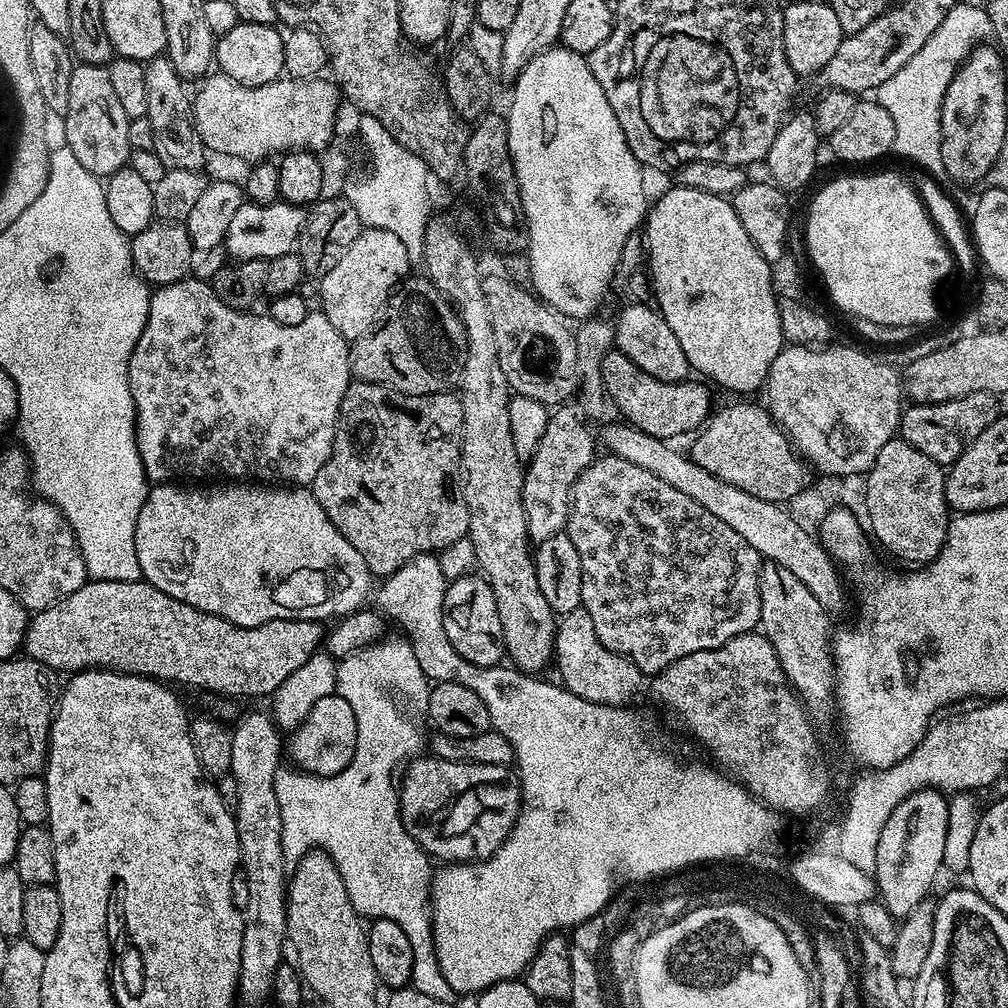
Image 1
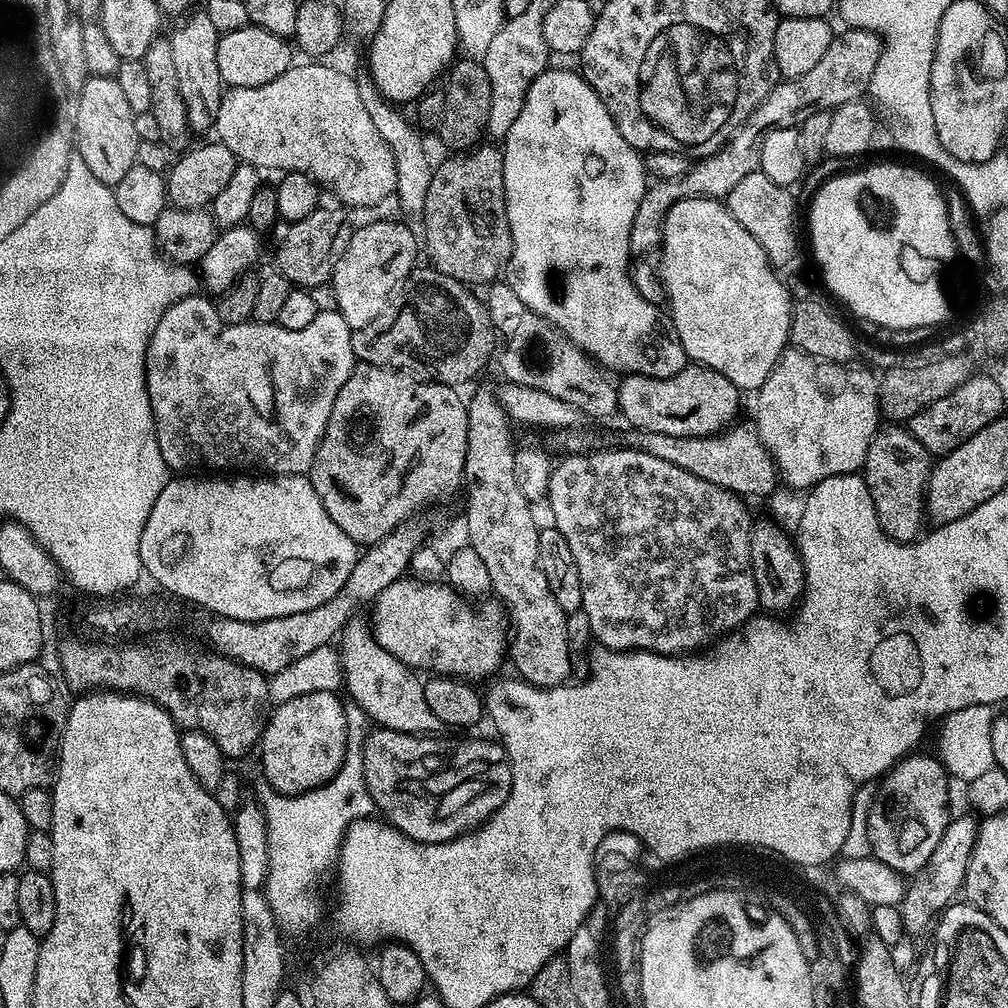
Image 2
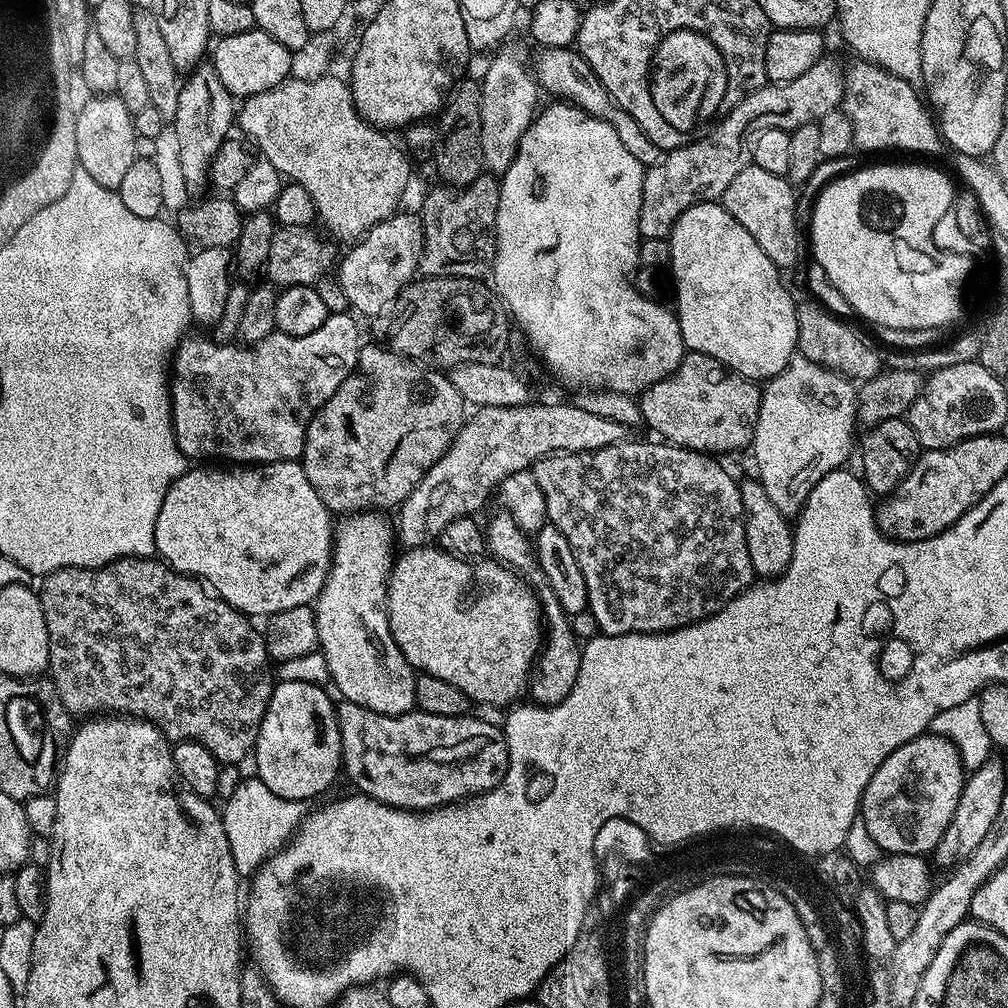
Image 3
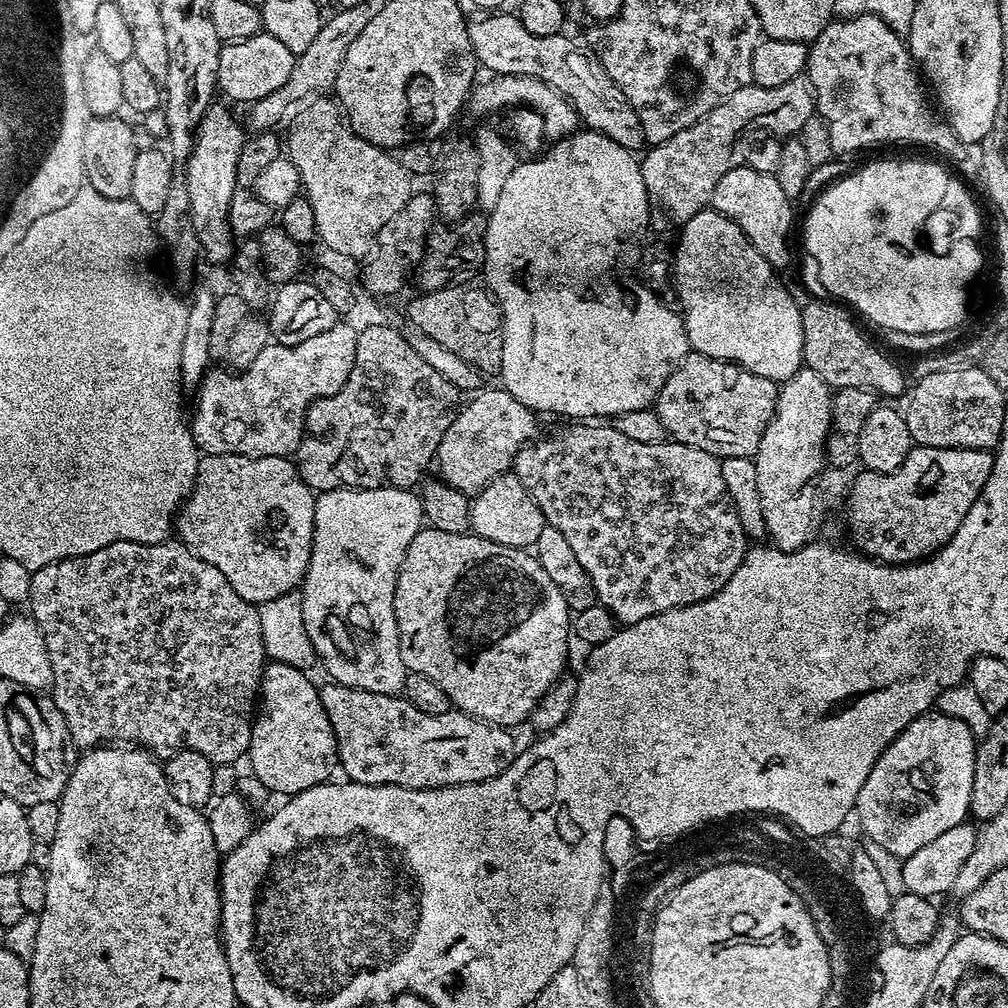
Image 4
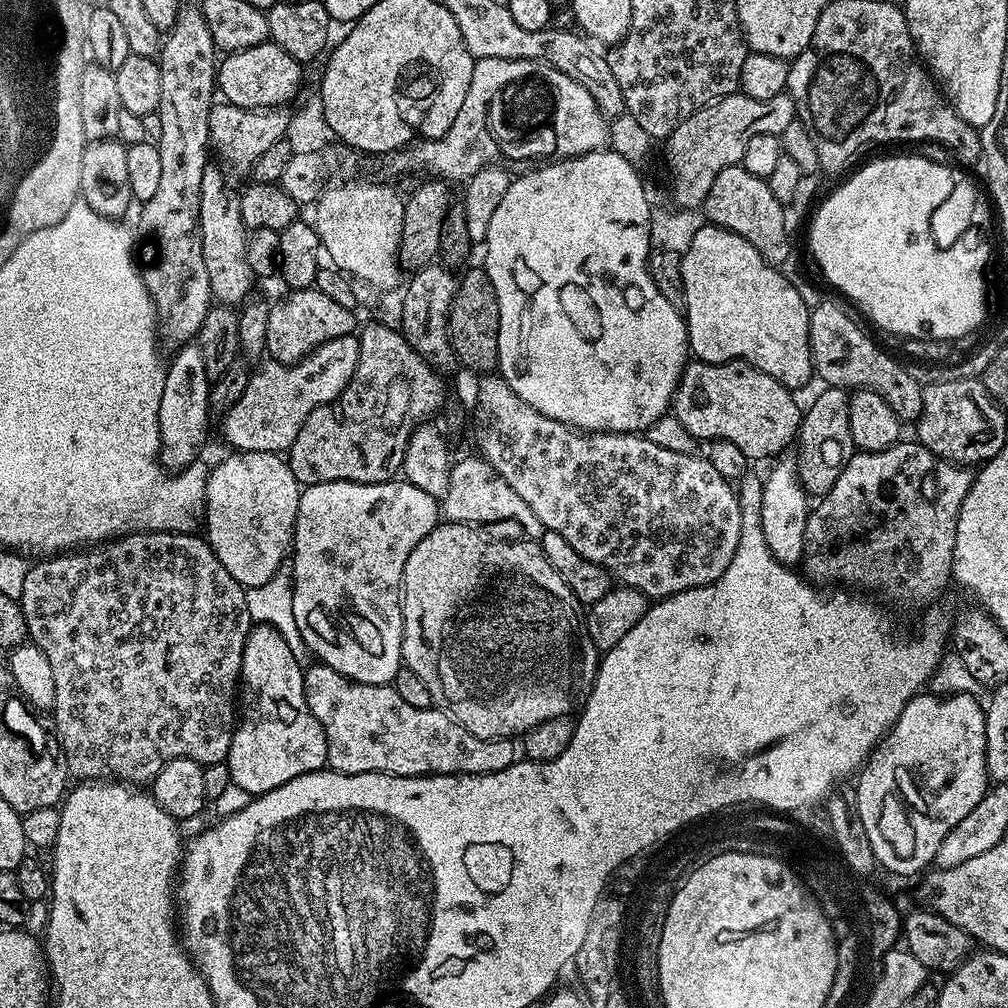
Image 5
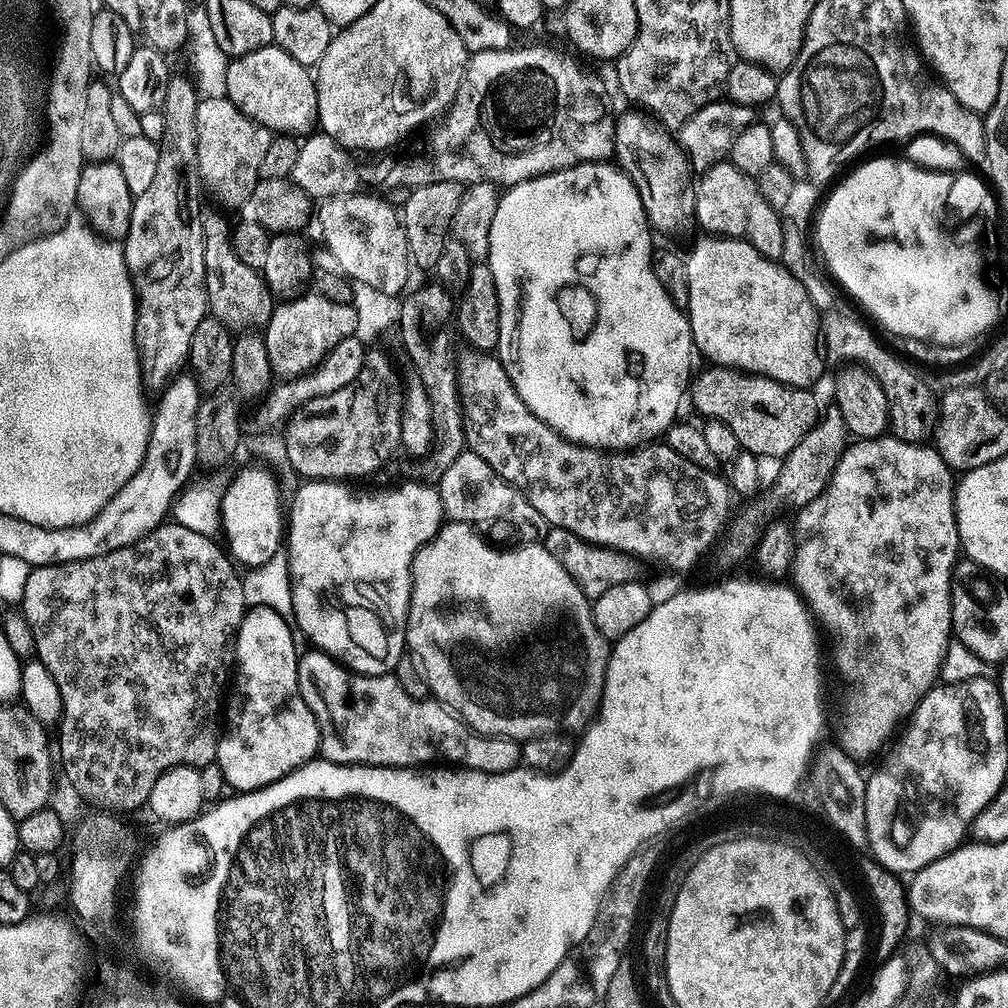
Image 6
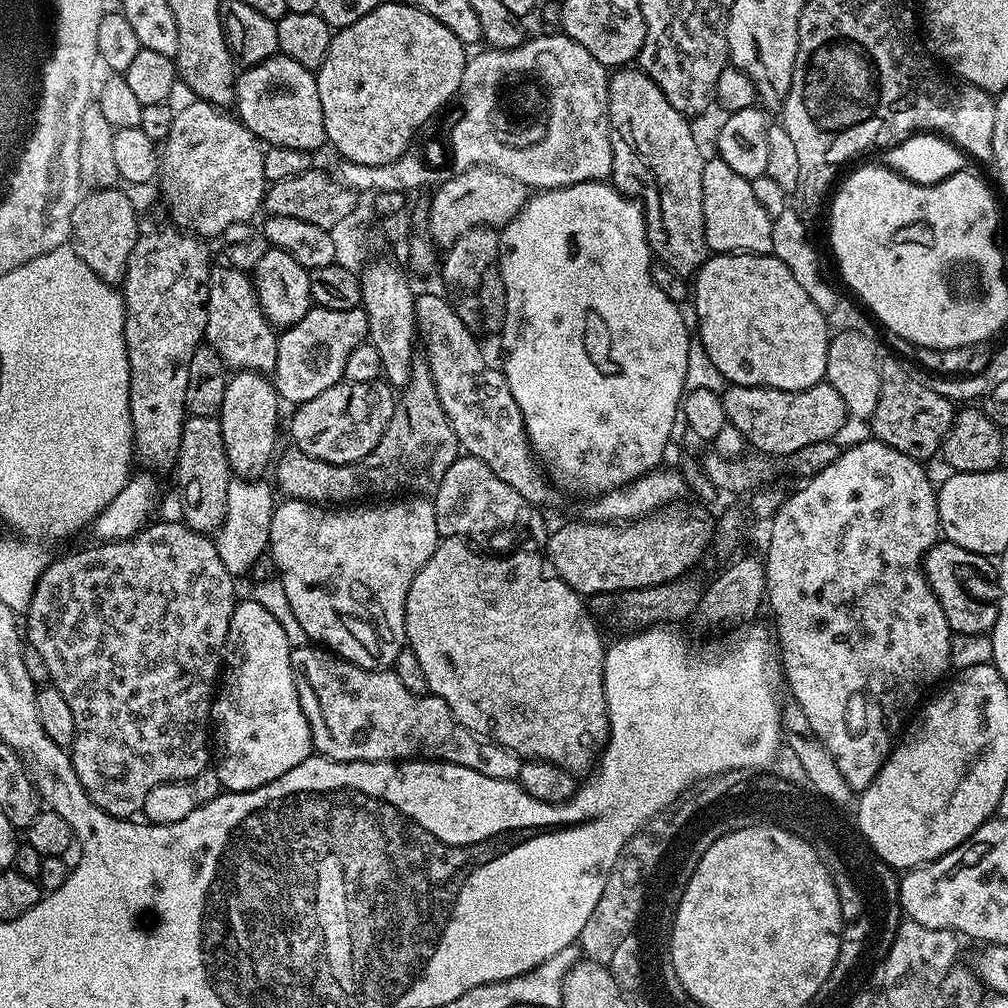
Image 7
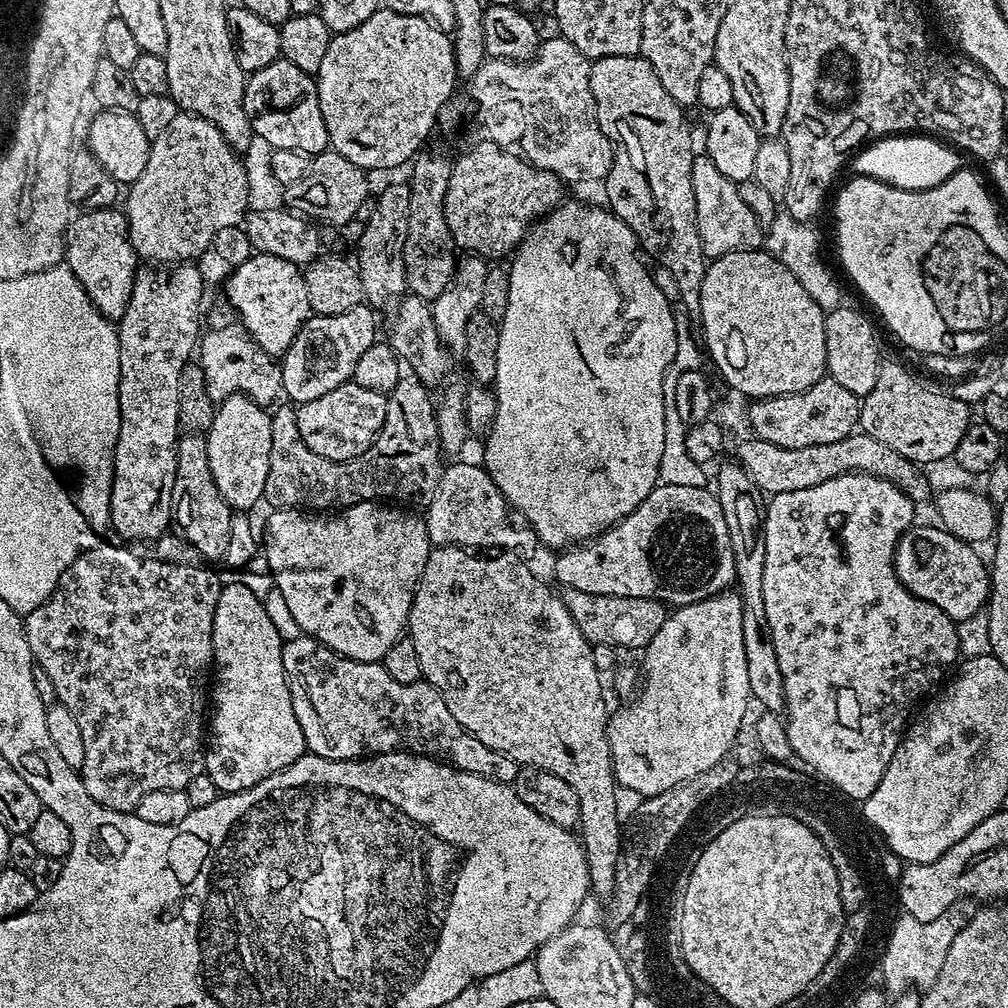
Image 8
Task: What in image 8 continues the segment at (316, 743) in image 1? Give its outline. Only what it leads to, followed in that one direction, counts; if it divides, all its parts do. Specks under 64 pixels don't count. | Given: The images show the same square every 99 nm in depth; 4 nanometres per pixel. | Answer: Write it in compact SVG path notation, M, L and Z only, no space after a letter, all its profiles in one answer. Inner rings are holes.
M225 583L220 590L218 606L215 610L212 658L214 661L214 687L210 700L216 709L210 712L210 735L206 740L204 770L214 778L217 793L245 792L247 788L258 786L270 774L278 774L305 755L306 745L302 726L294 714L294 702L290 698L288 675L282 666L284 640L274 630L274 622L264 609L263 599L252 588L244 584Z

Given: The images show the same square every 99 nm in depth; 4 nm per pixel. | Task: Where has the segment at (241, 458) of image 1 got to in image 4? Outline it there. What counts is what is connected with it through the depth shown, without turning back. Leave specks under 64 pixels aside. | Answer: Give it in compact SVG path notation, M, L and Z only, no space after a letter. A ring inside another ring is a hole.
M338 322L330 326L330 330L322 330L322 334L314 334L314 338L306 338L306 342L298 342L294 346L269 342L248 368L235 374L213 367L198 385L196 409L190 412L190 427L196 447L210 456L291 457L306 435L304 419L308 407L315 400L342 390L346 378L350 378L356 357L356 334L355 327Z

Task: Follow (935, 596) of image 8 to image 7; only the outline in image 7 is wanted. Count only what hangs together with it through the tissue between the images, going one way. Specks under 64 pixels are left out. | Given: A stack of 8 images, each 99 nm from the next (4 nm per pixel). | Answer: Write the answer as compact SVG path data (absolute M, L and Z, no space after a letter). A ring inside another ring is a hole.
M941 539L925 554L922 561L924 577L934 590L946 614L946 622L958 636L983 636L991 633L1000 609L998 568L987 556L979 556L949 540Z

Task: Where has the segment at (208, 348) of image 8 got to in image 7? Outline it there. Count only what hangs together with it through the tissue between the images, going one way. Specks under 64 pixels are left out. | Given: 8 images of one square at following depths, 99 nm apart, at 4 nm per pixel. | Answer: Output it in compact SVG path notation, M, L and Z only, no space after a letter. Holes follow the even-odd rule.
M213 267L208 277L208 313L204 331L207 347L214 349L229 369L241 372L275 373L278 362L278 332L274 325L265 318L264 311L260 308L253 277L249 273L239 272L234 267L223 267Z

